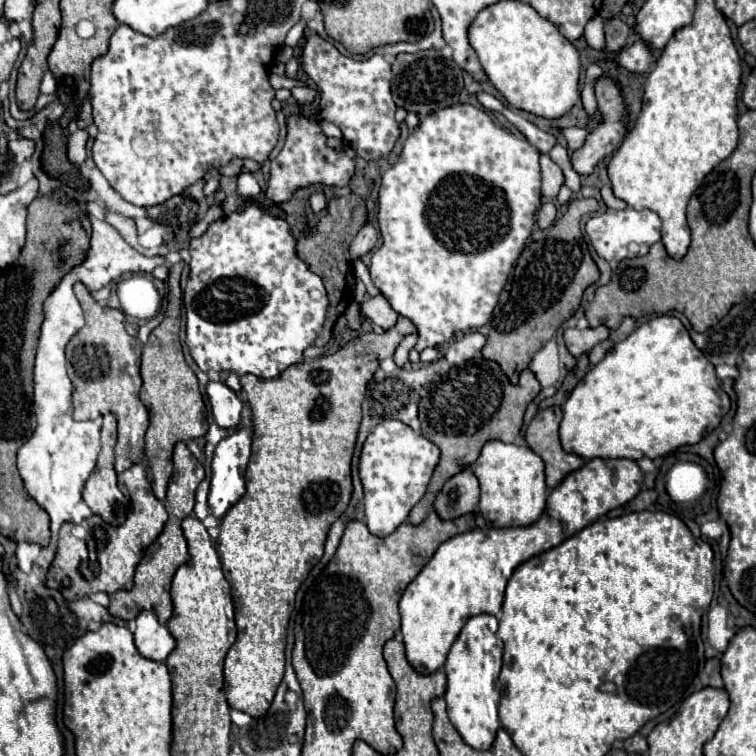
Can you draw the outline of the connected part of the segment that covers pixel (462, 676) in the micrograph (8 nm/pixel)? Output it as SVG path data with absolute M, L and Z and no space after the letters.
M476 615L470 617L452 649L448 653L444 673L448 687L444 699L448 703L448 717L458 729L462 739L474 749L488 749L494 743L496 731L500 729L498 721L498 701L500 701L500 683L498 675L502 669L502 641L498 637L498 621L494 615Z

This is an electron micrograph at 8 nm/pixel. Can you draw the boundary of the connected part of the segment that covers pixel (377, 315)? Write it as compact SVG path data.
M376 295L376 297L370 297L370 299L362 301L362 313L374 325L384 327L384 329L394 327L396 319L398 319L398 313L388 305L388 301L384 299L384 295Z

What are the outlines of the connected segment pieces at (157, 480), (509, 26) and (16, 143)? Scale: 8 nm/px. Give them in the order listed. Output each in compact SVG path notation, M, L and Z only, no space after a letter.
M168 301L166 317L162 323L150 333L144 349L142 349L140 374L142 388L140 399L150 414L150 427L146 431L146 469L148 481L156 497L164 499L166 487L172 475L172 449L178 441L186 441L192 437L202 437L208 431L208 423L204 417L204 399L198 389L198 379L194 371L188 367L180 347L180 303Z
M498 1L486 7L468 27L468 39L488 81L508 105L544 119L558 119L580 101L580 57L576 47L530 5Z
M14 139L8 143L8 149L14 153L14 161L20 165L34 153L34 143L28 139Z

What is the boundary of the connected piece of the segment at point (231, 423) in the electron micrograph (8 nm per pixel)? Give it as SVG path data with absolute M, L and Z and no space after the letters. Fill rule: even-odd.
M210 381L206 393L210 397L216 425L222 429L236 427L240 423L240 411L242 411L242 403L236 397L236 393L222 381Z

